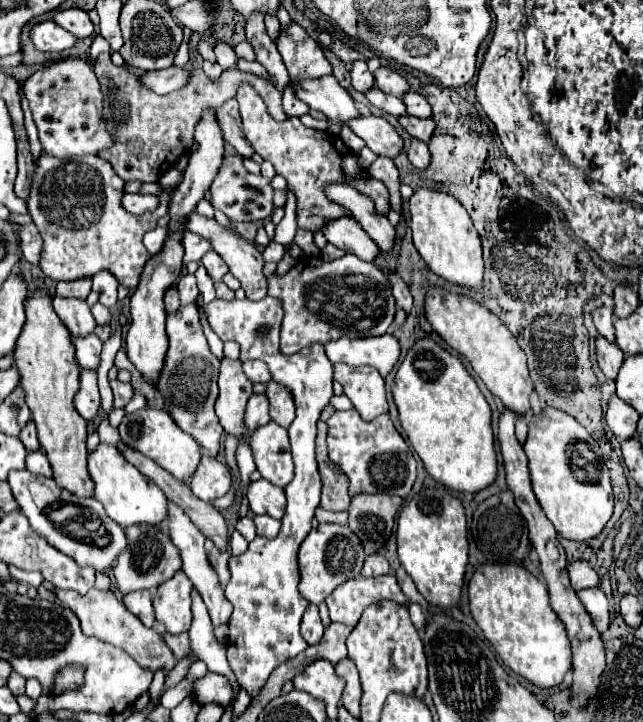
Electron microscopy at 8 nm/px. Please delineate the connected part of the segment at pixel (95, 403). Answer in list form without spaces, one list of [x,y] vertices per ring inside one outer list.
[[[82,370],[80,372],[80,390],[74,398],[74,408],[84,420],[92,420],[100,408],[100,394],[96,384],[96,372],[94,370]]]

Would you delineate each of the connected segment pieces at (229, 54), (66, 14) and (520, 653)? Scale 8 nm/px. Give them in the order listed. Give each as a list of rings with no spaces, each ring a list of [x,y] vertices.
[[[216,42],[214,54],[216,54],[216,62],[218,62],[224,70],[228,70],[228,68],[232,68],[232,64],[236,64],[236,54],[234,54],[232,46],[228,46],[228,44],[224,44],[224,42]]]
[[[68,8],[68,10],[60,10],[54,18],[52,18],[58,26],[62,26],[64,30],[68,30],[70,34],[74,34],[76,38],[86,38],[94,34],[94,24],[90,22],[88,14],[80,8]]]
[[[484,564],[468,582],[468,600],[478,628],[512,672],[542,688],[554,688],[564,680],[572,668],[572,646],[566,626],[548,602],[544,582],[520,564]]]

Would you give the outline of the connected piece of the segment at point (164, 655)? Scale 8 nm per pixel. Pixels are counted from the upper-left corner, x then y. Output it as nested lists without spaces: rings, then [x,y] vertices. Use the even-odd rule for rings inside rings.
[[[54,588],[54,594],[58,596],[58,600],[68,604],[68,608],[78,616],[82,632],[86,636],[96,636],[108,644],[128,650],[128,654],[132,654],[132,658],[138,660],[140,666],[150,668],[152,672],[156,672],[158,668],[164,668],[164,672],[170,672],[172,664],[176,664],[172,652],[168,652],[168,646],[160,640],[160,634],[156,634],[152,628],[144,628],[144,624],[140,624],[140,620],[136,620],[136,616],[132,616],[126,610],[126,606],[116,600],[112,590],[92,588],[88,594],[80,596],[78,592],[72,592],[72,590]]]

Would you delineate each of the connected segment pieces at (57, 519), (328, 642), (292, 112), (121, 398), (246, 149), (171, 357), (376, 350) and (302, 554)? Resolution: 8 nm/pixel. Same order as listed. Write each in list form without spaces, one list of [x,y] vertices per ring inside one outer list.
[[[28,470],[8,474],[8,484],[20,508],[24,510],[30,526],[40,532],[54,548],[78,560],[80,566],[92,566],[96,572],[110,572],[116,556],[126,546],[124,530],[106,516],[102,504],[96,498],[78,498],[60,488],[54,478],[36,476]]]
[[[332,622],[332,624],[324,630],[322,640],[320,640],[318,644],[314,644],[314,646],[308,646],[306,658],[304,658],[306,664],[314,662],[316,658],[326,658],[326,660],[330,660],[332,664],[336,664],[338,660],[342,660],[344,656],[348,656],[348,654],[346,654],[346,638],[348,638],[350,632],[352,632],[350,626]]]
[[[284,92],[282,110],[286,112],[286,116],[298,116],[298,118],[308,114],[308,106],[300,104],[300,100],[296,100],[296,96],[292,96],[292,92]]]
[[[112,380],[110,386],[114,392],[114,408],[124,408],[132,400],[132,386],[118,380]]]
[[[236,98],[228,100],[226,104],[222,104],[216,110],[216,118],[218,118],[218,124],[222,128],[224,142],[228,142],[230,146],[234,146],[236,152],[242,158],[250,158],[254,154],[254,148],[250,146],[250,142],[246,140],[246,136],[242,132],[242,118],[238,114],[238,102],[236,102]]]
[[[196,304],[180,306],[178,312],[168,314],[166,332],[172,342],[172,348],[168,348],[166,366],[158,380],[158,394],[162,396],[166,410],[170,412],[174,422],[184,432],[192,434],[192,438],[198,440],[198,444],[204,448],[208,456],[216,456],[220,450],[220,438],[224,434],[214,414],[214,402],[218,396],[216,380],[220,372],[220,360],[208,348]]]
[[[392,334],[376,338],[338,338],[326,344],[326,354],[332,362],[344,362],[352,368],[372,366],[386,376],[400,356],[400,344]]]
[[[320,524],[308,532],[300,550],[298,550],[298,566],[300,566],[300,594],[312,602],[320,604],[324,598],[340,586],[344,580],[350,580],[360,574],[364,564],[364,548],[358,536],[342,524]]]

